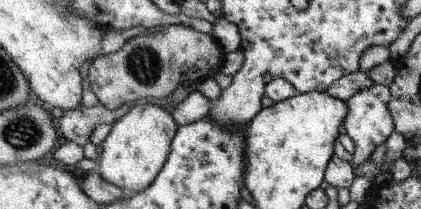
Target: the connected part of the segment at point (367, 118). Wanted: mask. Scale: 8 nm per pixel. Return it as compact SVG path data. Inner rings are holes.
M374 83L370 88L360 90L352 98L345 100L346 104L348 104L348 118L344 120L343 127L346 130L346 134L355 144L355 152L350 162L352 168L367 162L376 146L386 142L390 134L395 131L395 124L388 108L390 99L391 92L389 86Z

